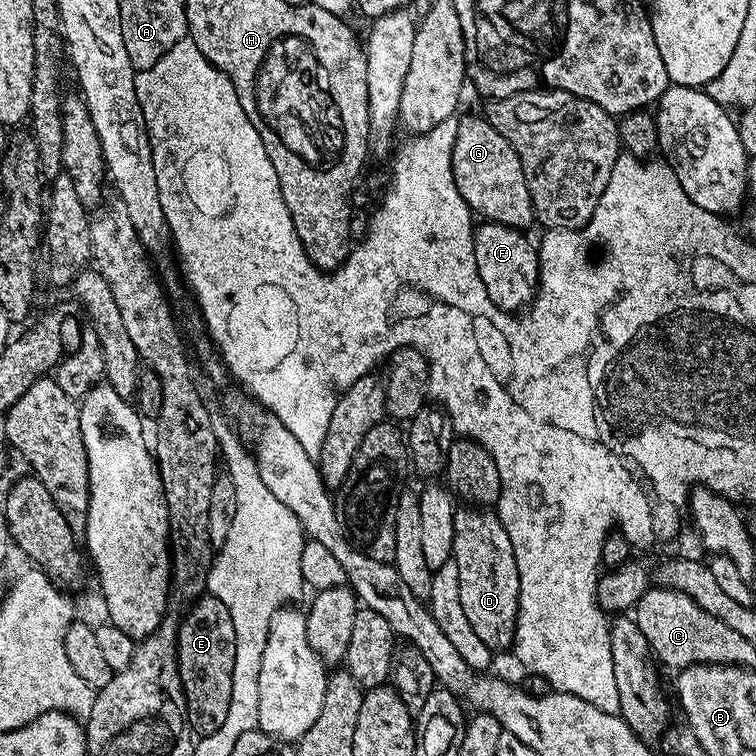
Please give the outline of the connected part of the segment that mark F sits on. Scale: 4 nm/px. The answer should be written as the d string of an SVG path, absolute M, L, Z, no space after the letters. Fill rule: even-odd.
M484 222L481 225L472 234L478 278L482 278L482 286L486 286L486 294L494 306L503 312L519 313L531 305L540 283L540 254L537 245L533 241L531 244L521 229L511 228L509 224Z

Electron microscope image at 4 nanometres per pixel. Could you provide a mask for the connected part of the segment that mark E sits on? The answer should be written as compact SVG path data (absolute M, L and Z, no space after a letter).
M205 594L191 601L189 610L180 620L176 639L178 670L188 707L188 723L200 736L214 734L230 714L230 690L234 682L234 650L236 635L230 610L222 598Z

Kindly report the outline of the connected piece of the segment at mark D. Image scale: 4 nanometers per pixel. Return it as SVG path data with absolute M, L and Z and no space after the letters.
M457 507L454 514L454 546L451 559L458 566L458 595L462 597L462 611L466 613L470 626L474 626L474 634L478 634L478 638L482 638L482 642L486 642L486 646L491 648L493 653L500 654L503 648L511 649L516 638L520 583L514 546L510 546L510 534L506 534L506 526L500 521L499 515L483 508Z

